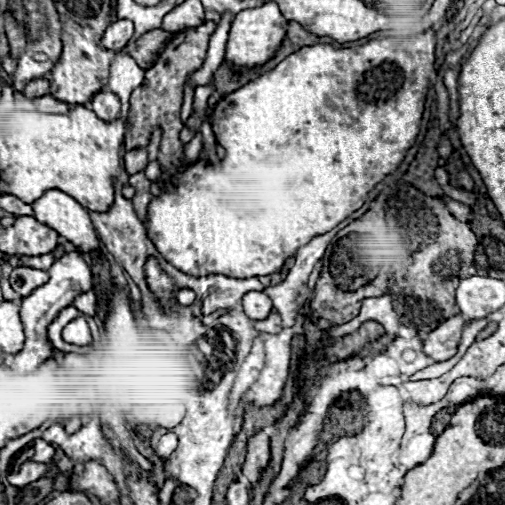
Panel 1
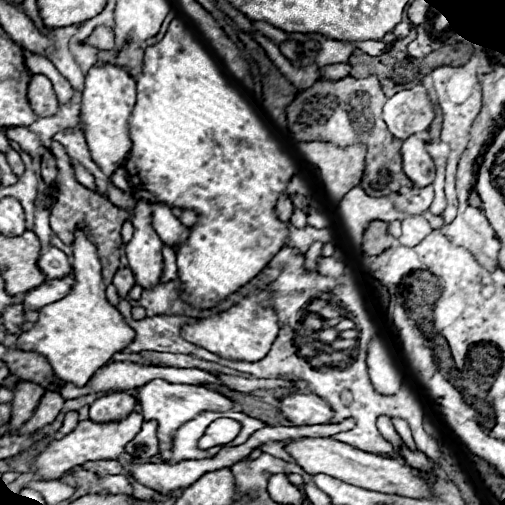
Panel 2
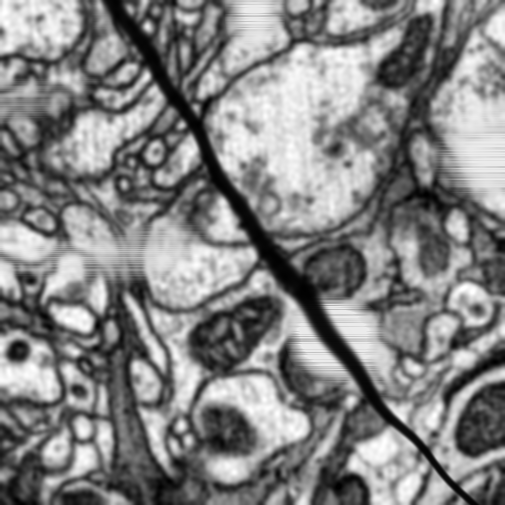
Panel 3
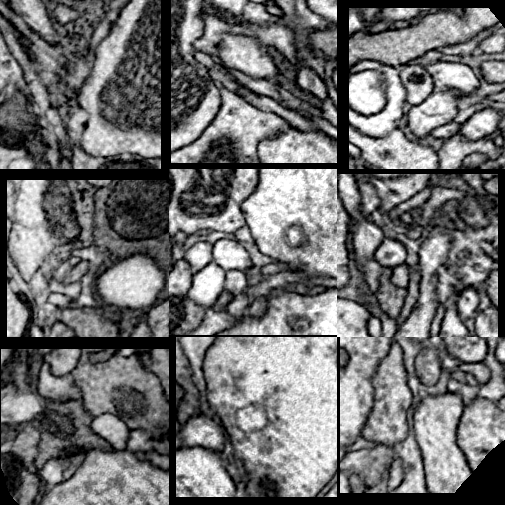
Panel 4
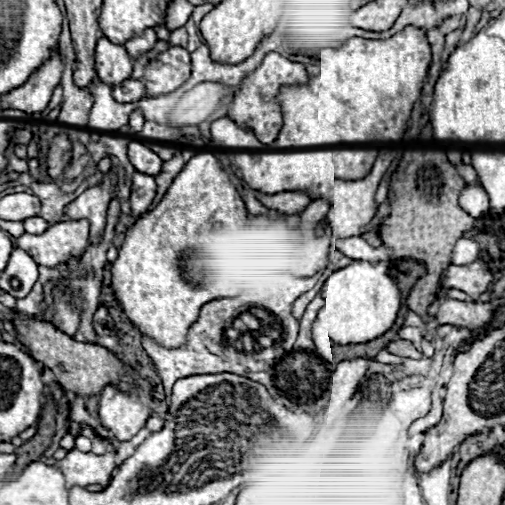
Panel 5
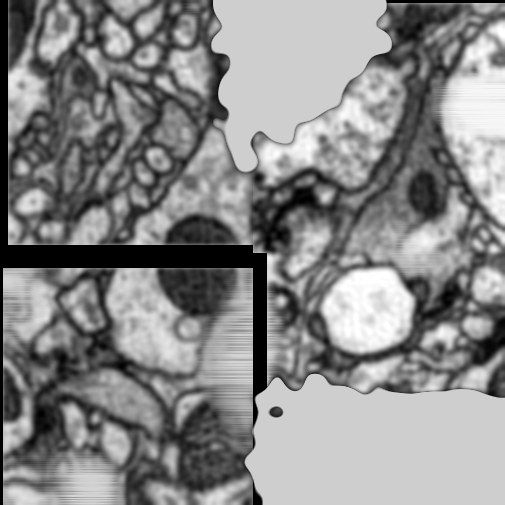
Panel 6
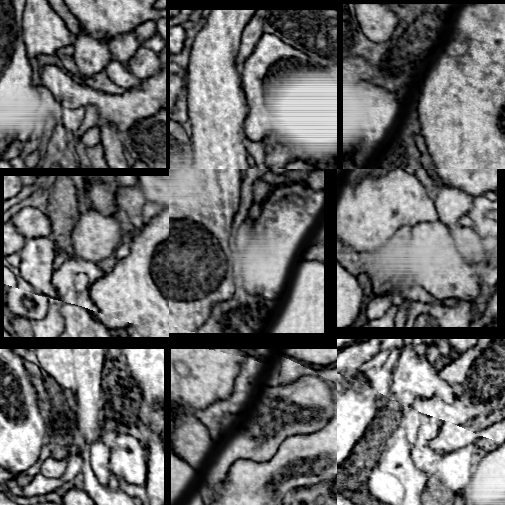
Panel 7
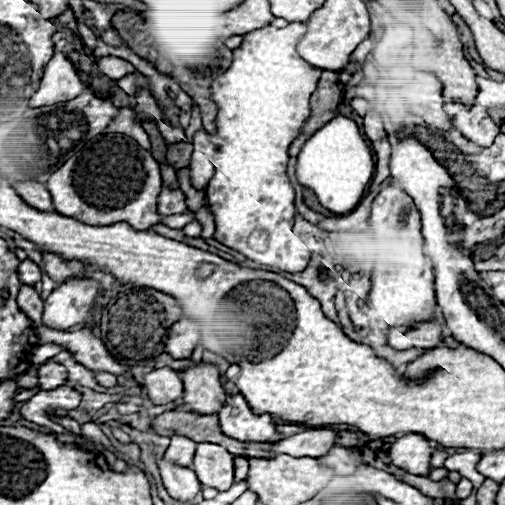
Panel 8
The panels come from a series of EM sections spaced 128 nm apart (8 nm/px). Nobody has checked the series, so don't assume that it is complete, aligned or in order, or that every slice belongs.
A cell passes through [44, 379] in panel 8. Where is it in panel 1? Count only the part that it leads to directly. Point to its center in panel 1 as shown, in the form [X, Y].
[118, 35]

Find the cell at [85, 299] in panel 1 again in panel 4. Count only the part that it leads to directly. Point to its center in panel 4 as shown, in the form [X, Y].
[394, 154]

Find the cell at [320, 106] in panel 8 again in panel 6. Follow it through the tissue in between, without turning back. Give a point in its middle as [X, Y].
[372, 249]

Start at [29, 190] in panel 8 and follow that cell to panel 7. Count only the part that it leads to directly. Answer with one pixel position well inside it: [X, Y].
[254, 31]

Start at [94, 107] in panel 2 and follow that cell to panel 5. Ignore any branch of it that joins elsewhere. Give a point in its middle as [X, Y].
[254, 107]

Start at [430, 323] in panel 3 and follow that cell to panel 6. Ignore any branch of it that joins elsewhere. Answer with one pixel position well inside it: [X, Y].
[490, 287]

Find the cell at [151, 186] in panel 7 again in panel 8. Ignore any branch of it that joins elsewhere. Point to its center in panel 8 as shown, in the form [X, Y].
[181, 341]

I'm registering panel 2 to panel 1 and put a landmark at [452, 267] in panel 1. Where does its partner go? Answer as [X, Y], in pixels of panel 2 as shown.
[371, 116]

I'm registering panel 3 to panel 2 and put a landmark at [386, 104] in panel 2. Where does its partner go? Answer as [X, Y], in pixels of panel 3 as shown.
[460, 280]

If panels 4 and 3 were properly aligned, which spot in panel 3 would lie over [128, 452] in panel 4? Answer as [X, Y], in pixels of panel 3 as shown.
[463, 203]

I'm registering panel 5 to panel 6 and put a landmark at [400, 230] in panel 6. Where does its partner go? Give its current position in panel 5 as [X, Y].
[401, 201]

